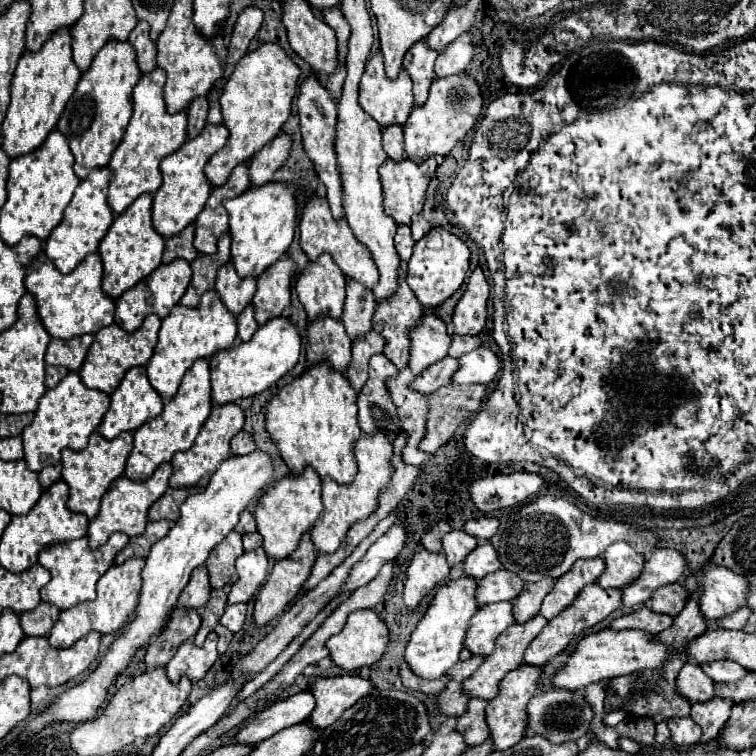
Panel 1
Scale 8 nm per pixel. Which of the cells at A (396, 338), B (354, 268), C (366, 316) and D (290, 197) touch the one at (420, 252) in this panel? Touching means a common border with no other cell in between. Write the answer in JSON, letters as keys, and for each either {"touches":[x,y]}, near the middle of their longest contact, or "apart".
{"A":{"touches":[412,290]},"B":"apart","C":"apart","D":"apart"}

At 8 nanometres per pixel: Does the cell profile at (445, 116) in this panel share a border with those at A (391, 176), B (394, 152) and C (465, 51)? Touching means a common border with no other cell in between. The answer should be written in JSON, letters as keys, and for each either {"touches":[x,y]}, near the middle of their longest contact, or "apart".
{"A":{"touches":[422,160]},"B":{"touches":[403,142]},"C":{"touches":[450,75]}}

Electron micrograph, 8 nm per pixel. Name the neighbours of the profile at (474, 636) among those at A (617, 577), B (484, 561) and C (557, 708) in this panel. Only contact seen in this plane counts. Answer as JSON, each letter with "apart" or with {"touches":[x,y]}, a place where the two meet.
{"A":"apart","B":"apart","C":"apart"}

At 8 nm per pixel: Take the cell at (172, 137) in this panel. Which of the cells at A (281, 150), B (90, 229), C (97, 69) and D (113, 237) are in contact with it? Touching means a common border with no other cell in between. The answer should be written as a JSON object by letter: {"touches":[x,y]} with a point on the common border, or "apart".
{"A":"apart","B":{"touches":[107,191]},"C":{"touches":[129,119]},"D":{"touches":[135,200]}}

